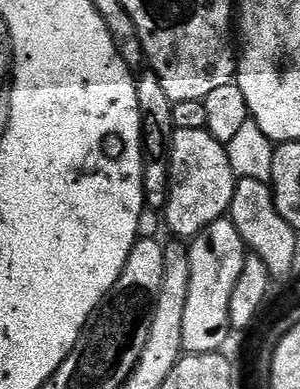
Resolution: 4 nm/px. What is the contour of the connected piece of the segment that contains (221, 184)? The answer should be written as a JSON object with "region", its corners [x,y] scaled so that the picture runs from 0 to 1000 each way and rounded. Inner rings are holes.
{"region":[[[687,332],[573,334],[570,344],[570,483],[557,491],[557,553],[550,584],[570,591],[573,607],[610,620],[633,620],[683,591],[710,568],[747,560],[770,540],[777,496],[790,452],[777,445],[777,424],[763,424],[763,393],[753,375],[717,360]]]}

